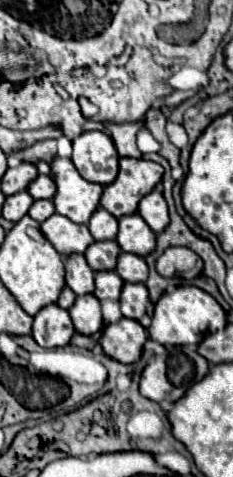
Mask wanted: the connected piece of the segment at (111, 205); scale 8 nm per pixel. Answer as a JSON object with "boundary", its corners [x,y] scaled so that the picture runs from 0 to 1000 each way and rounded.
{"boundary":[[[524,329],[506,371],[446,392],[429,430],[489,455],[584,447],[592,421],[695,375],[695,346],[627,333]]]}

